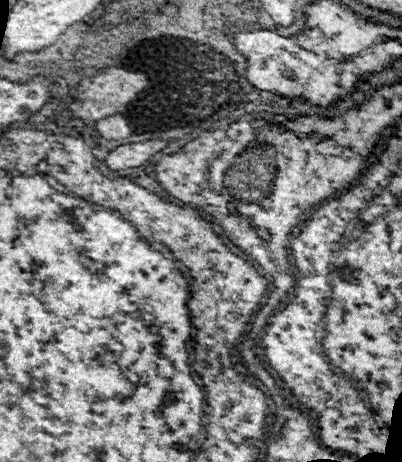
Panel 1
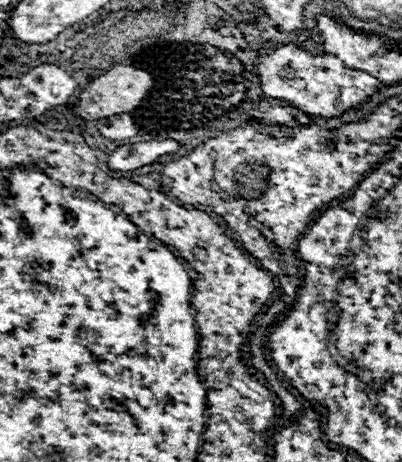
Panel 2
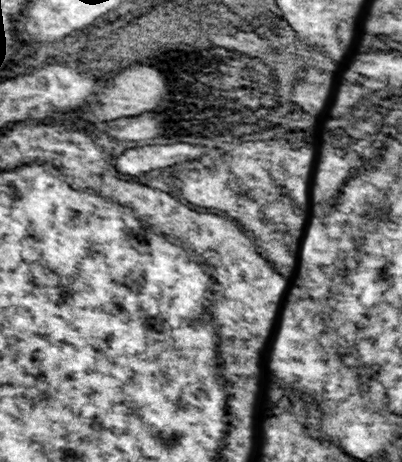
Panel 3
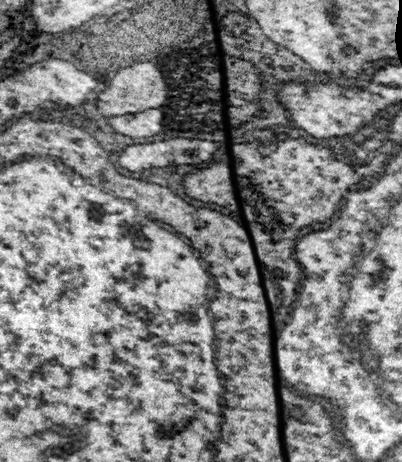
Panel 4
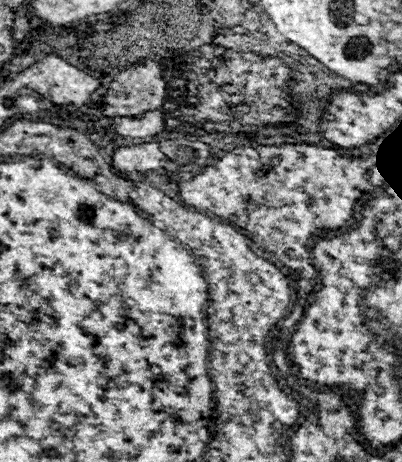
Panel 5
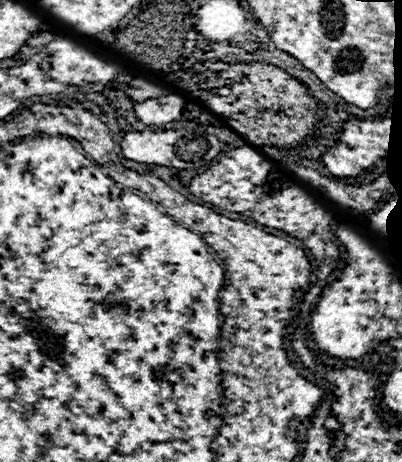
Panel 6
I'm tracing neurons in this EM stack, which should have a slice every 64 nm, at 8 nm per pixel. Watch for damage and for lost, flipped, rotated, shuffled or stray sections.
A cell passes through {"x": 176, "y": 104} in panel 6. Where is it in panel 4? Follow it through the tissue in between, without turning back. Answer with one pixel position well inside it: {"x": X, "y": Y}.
{"x": 150, "y": 123}

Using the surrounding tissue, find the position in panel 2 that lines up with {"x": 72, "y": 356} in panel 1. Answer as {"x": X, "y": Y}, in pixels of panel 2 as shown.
{"x": 72, "y": 356}

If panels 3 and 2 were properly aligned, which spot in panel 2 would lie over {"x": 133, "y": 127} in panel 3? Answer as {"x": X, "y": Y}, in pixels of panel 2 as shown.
{"x": 125, "y": 125}

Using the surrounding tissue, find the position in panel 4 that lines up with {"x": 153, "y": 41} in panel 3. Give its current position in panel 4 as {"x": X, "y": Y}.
{"x": 148, "y": 37}

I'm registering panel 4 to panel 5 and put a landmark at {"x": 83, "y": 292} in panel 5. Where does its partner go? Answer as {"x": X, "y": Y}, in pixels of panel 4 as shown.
{"x": 93, "y": 290}

